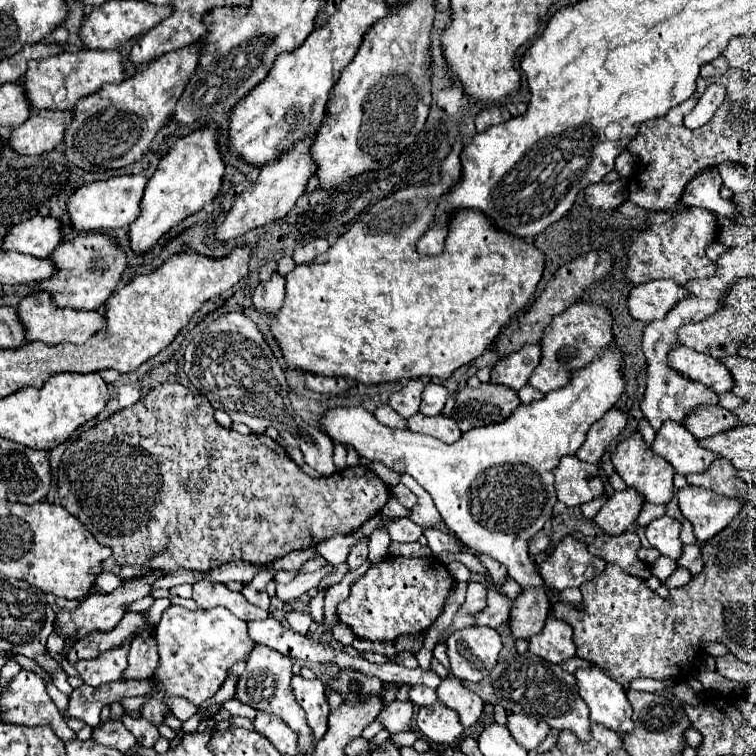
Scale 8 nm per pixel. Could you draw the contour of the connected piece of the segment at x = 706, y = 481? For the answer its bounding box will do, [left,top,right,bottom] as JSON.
[686,459,754,503]

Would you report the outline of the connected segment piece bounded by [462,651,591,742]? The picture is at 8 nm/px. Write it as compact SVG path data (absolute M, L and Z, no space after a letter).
M516 653L502 661L498 661L492 669L492 673L482 679L480 683L468 683L462 681L462 685L468 691L476 691L482 701L488 701L492 705L502 705L508 713L524 713L528 717L536 717L542 721L548 721L552 729L568 729L576 733L580 741L590 740L589 709L584 705L584 699L578 695L578 685L574 675L564 671L560 665L548 663L542 657L536 657L534 653Z

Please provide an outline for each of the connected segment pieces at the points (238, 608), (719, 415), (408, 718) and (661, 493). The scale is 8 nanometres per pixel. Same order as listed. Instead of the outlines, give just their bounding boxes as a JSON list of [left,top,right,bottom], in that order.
[[192,581,268,621],[684,407,742,439],[380,701,414,733],[612,433,674,505]]

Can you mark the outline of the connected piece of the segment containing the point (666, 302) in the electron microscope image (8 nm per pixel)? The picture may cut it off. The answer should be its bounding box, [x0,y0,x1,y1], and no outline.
[628,279,690,323]

